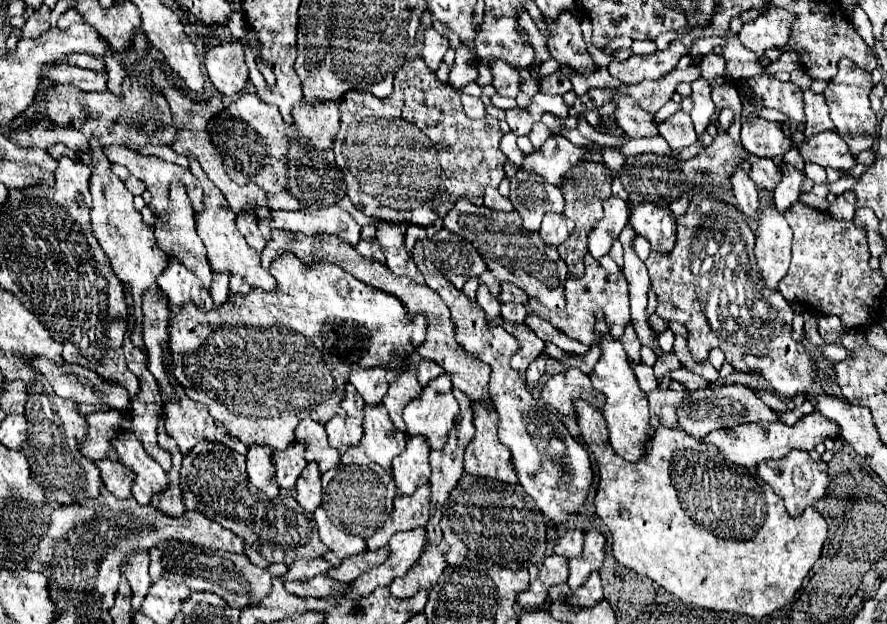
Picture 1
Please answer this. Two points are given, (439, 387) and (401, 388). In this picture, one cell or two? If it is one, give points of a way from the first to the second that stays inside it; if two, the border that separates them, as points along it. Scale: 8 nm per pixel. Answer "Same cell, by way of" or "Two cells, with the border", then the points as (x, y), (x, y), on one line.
Two cells, with the border (405, 433), (406, 425), (402, 416), (404, 408), (410, 400), (420, 396), (422, 387)

